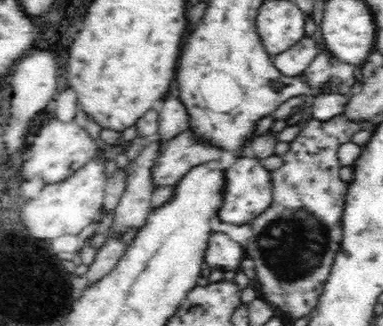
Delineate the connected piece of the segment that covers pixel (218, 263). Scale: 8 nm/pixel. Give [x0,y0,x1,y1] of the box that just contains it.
[203,232,245,271]

